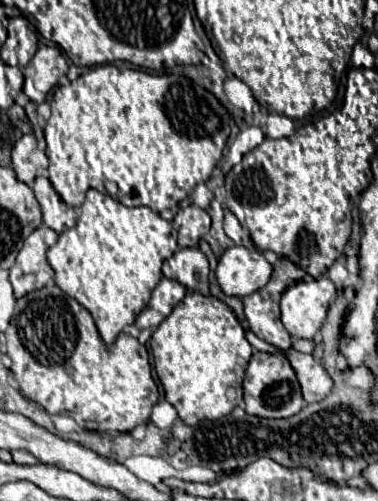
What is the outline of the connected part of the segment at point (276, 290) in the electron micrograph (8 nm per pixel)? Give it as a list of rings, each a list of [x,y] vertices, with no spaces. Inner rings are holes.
[[[280,257],[274,263],[274,273],[272,273],[272,279],[268,281],[268,285],[264,285],[256,293],[244,297],[244,315],[246,315],[248,325],[254,331],[254,335],[260,337],[260,339],[264,339],[270,345],[280,347],[282,351],[290,349],[290,335],[288,335],[288,331],[284,329],[284,325],[280,321],[280,297],[286,291],[286,287],[290,287],[290,283],[294,283],[294,277],[304,277],[304,275],[306,273],[298,265],[294,265],[292,261]]]

